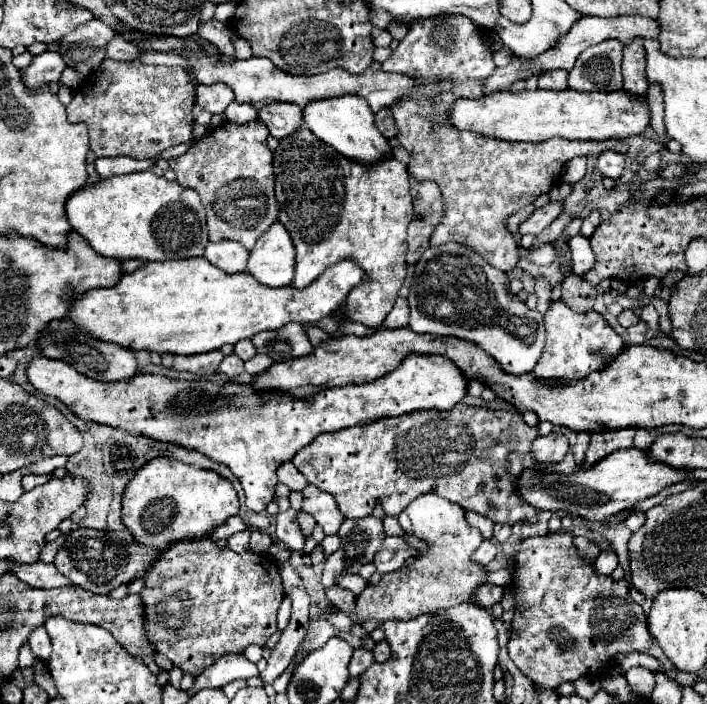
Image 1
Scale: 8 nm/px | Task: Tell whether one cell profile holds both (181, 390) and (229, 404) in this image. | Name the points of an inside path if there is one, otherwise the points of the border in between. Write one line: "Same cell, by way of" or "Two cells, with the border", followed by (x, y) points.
Same cell, by way of (204, 401)

